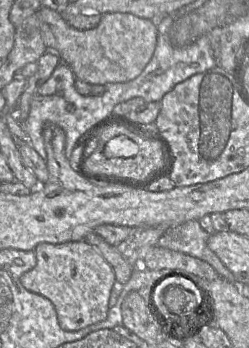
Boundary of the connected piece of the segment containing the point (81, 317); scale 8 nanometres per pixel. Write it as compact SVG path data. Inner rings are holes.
M85 240L62 244L40 243L34 252L36 266L21 276L21 284L28 291L51 301L63 330L78 331L107 318L115 274L96 247Z

